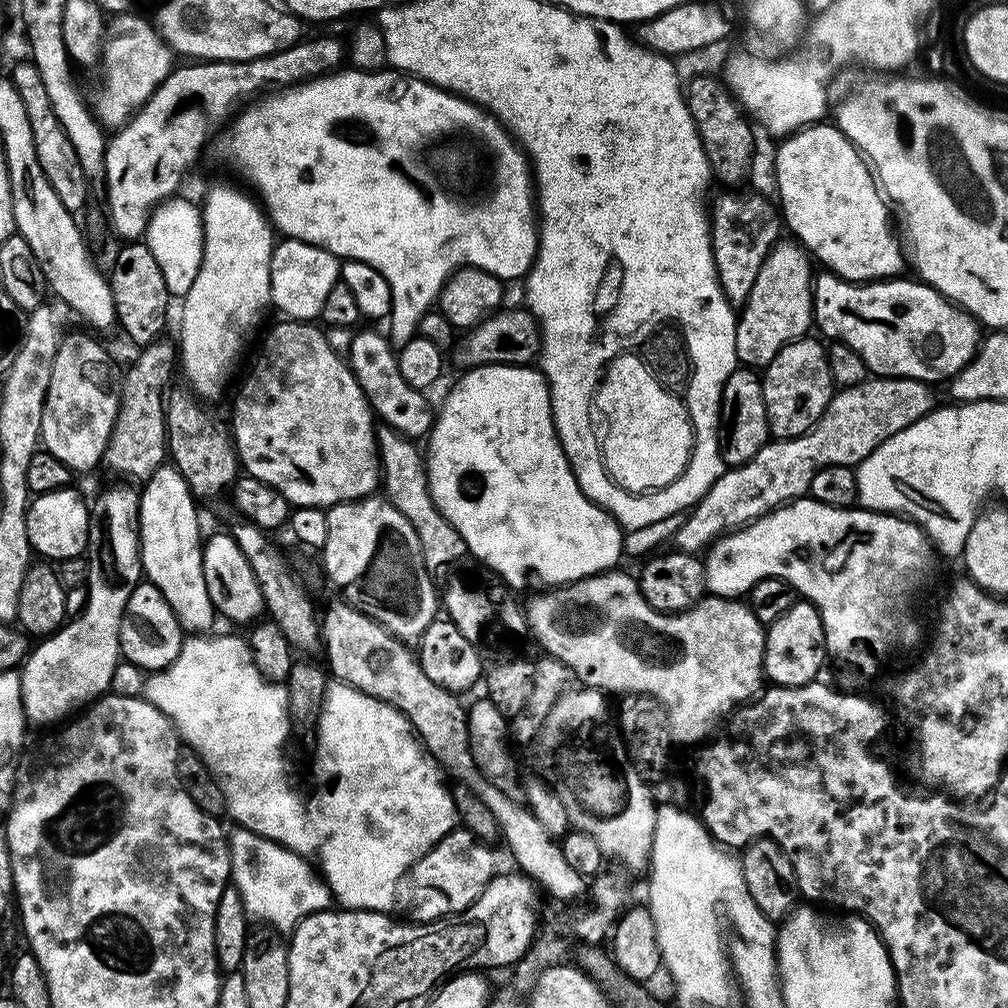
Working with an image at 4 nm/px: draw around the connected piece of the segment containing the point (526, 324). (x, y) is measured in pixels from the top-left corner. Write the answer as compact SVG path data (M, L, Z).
M527 307L507 308L493 312L473 328L467 329L461 335L464 337L461 340L459 337L451 349L451 363L453 360L460 370L479 368L481 364L531 365L540 351L540 326Z

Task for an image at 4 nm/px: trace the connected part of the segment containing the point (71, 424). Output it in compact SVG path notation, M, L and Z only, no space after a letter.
M87 331L72 332L58 343L53 362L50 384L41 418L40 440L43 447L54 454L59 461L67 464L73 473L88 472L99 465L108 444L112 441L114 422L120 409L120 390L122 387L121 369L116 369L112 356Z

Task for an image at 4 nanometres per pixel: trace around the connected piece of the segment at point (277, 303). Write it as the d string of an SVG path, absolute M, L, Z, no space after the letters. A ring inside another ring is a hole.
M291 238L281 239L272 249L271 256L271 294L274 308L282 310L285 317L301 322L310 322L319 317L322 305L333 286L339 283L341 261L339 257L324 248Z

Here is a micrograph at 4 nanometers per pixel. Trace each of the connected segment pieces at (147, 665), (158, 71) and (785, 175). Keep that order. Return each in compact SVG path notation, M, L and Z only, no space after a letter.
M137 584L126 602L120 627L121 657L141 670L163 670L176 661L185 639L186 633L180 627L178 618L174 618L174 610L170 610L166 598L162 598L162 594L152 584Z
M117 13L107 23L101 46L102 84L96 106L94 104L94 116L108 130L123 125L152 96L174 67L174 54L159 32L149 21L147 23L132 13Z
M817 122L785 135L781 140L784 141L776 152L776 188L780 191L778 208L787 231L789 228L797 236L793 237L815 259L817 256L824 263L823 267L827 271L835 272L844 280L871 282L899 277L900 267L906 264L906 256L894 231L889 205L870 171L868 161L860 155L860 151L832 122Z

